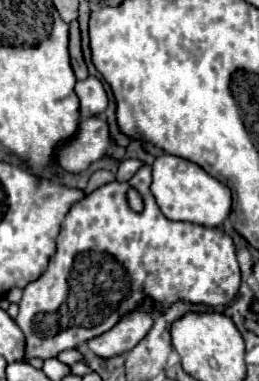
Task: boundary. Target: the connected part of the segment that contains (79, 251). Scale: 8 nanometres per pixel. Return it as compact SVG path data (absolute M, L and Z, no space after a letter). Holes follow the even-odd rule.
M144 165L128 183L114 181L102 185L92 195L80 199L70 207L62 231L56 239L56 253L50 259L48 269L42 273L40 279L24 287L16 323L26 335L26 359L50 359L68 347L84 345L86 341L106 333L146 295L154 299L156 311L166 309L176 299L184 299L190 303L206 303L214 307L230 303L238 295L240 281L242 275L232 239L220 229L166 219L156 205L154 195L150 193L150 171L148 165ZM128 187L136 187L142 193L142 213L134 213L128 207Z

